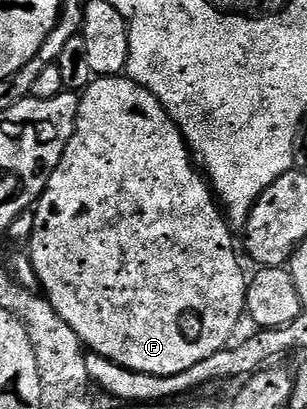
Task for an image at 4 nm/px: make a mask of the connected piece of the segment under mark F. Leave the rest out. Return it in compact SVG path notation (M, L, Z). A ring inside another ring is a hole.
M125 75L94 77L90 84L81 90L72 139L68 139L68 147L64 147L64 155L56 171L52 171L46 189L38 198L38 204L32 212L36 227L32 227L28 256L38 276L41 292L52 303L56 315L60 315L60 319L64 319L64 323L68 323L72 331L76 331L83 346L91 354L106 357L132 371L163 377L188 371L188 367L216 355L216 351L227 348L235 340L234 332L237 331L238 324L244 321L246 312L248 280L247 270L242 270L238 253L234 250L235 230L226 220L223 206L218 204L210 182L196 168L196 162L184 135L178 130L178 125L170 118L160 99L152 95L152 91L140 87L140 83Z

